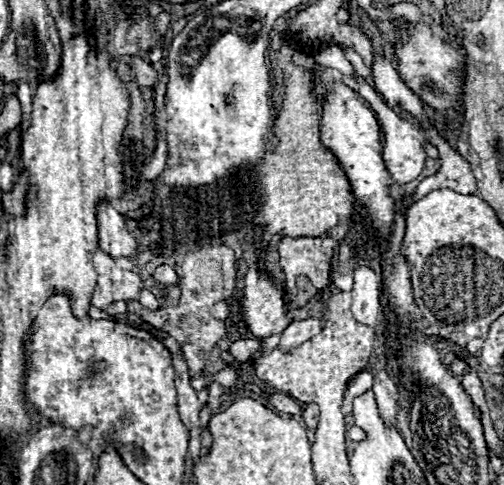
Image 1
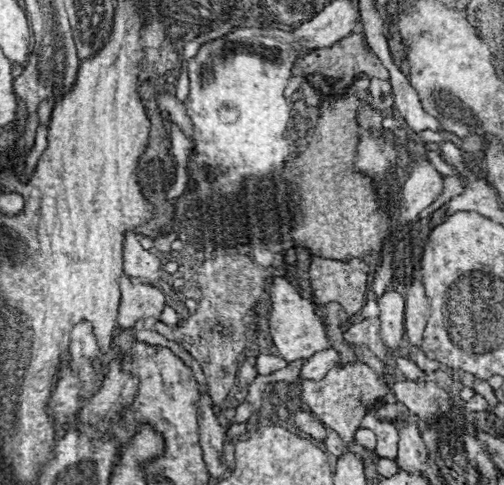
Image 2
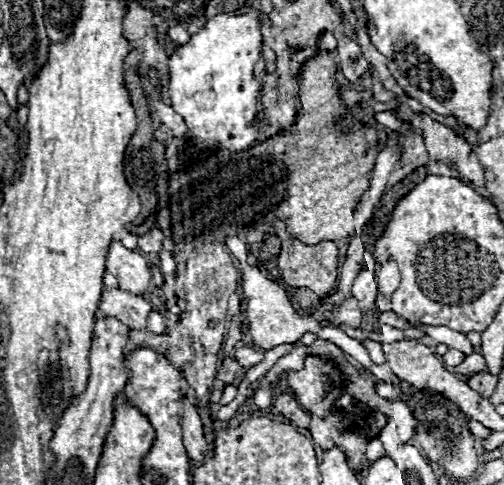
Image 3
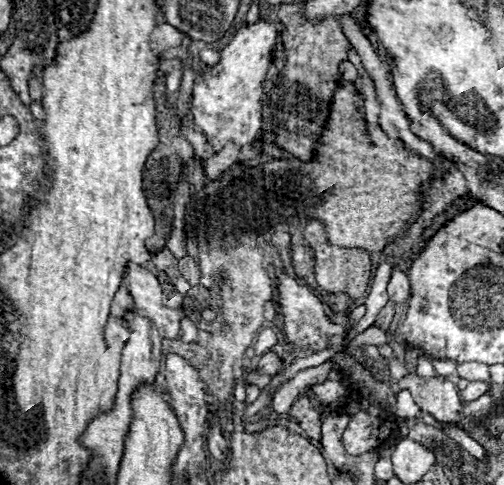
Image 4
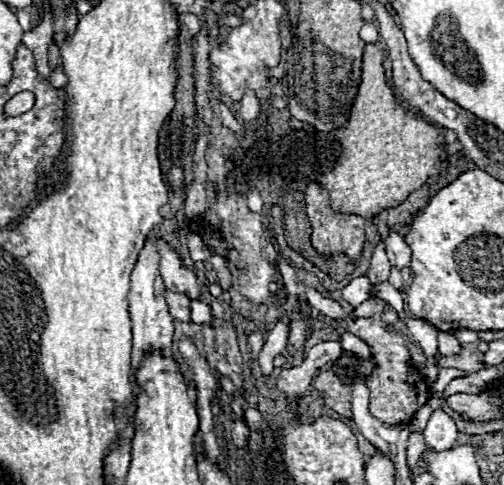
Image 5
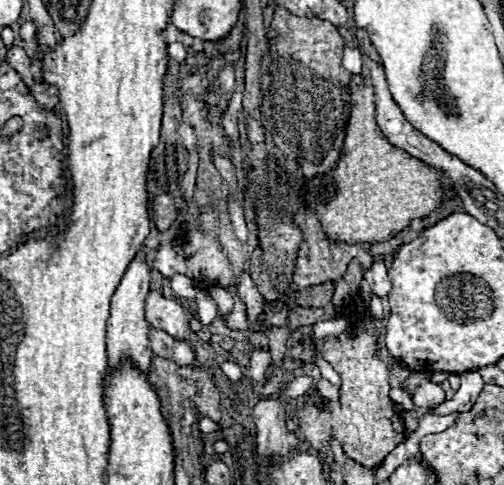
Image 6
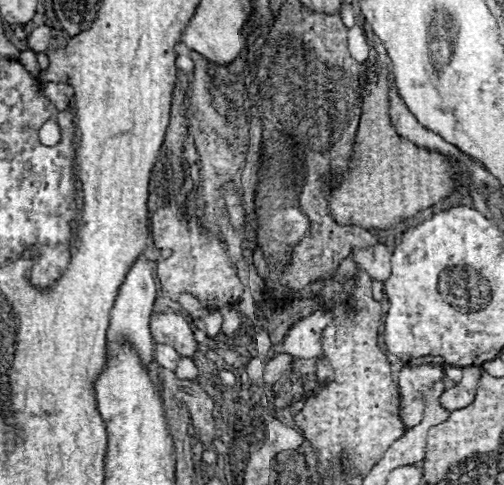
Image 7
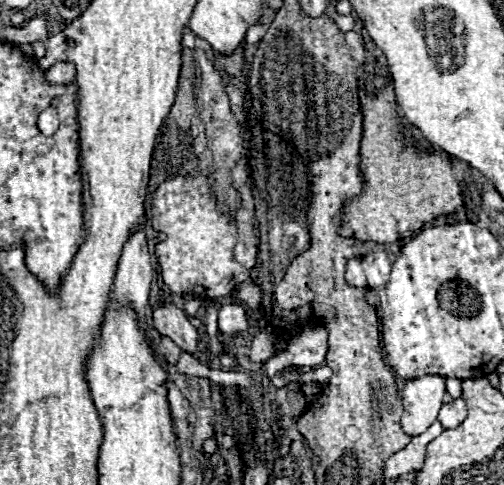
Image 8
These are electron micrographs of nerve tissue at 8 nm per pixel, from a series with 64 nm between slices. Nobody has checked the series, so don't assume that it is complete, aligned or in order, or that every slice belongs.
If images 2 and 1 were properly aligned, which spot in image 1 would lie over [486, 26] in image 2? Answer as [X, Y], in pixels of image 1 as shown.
[466, 6]

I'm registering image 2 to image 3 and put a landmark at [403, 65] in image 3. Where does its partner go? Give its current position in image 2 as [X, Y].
[432, 98]

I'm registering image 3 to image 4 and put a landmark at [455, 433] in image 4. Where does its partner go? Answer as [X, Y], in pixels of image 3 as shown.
[438, 400]

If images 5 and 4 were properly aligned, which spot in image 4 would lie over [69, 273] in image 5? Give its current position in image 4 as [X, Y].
[49, 295]

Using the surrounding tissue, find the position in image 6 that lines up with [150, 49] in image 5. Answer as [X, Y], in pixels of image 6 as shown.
[134, 82]

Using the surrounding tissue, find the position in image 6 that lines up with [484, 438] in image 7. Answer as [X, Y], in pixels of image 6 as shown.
[484, 446]

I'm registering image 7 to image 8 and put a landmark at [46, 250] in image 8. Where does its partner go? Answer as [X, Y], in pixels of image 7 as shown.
[41, 266]

